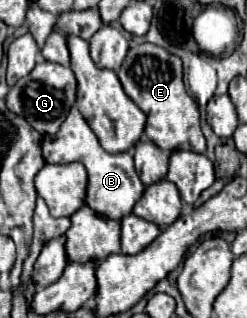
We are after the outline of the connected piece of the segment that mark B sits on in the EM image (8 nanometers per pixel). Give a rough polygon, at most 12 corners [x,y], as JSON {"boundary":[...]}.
{"boundary":[[76,107],[44,135],[48,163],[80,161],[86,205],[106,219],[144,193],[132,153],[106,153]]}

